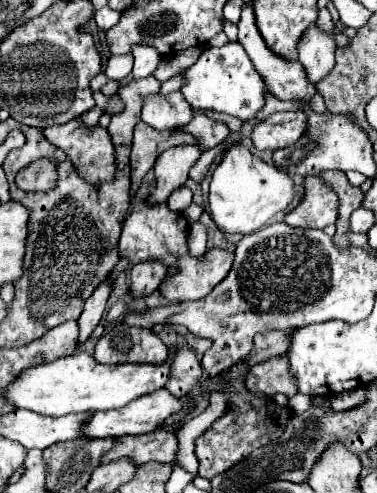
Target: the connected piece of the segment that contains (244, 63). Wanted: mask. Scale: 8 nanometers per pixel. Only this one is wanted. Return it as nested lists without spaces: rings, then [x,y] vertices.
[[[228,42],[226,46],[204,50],[196,64],[184,70],[184,76],[186,84],[182,86],[182,94],[194,110],[214,110],[236,116],[242,122],[258,122],[258,112],[266,104],[268,88],[264,78],[254,70],[240,42]]]

